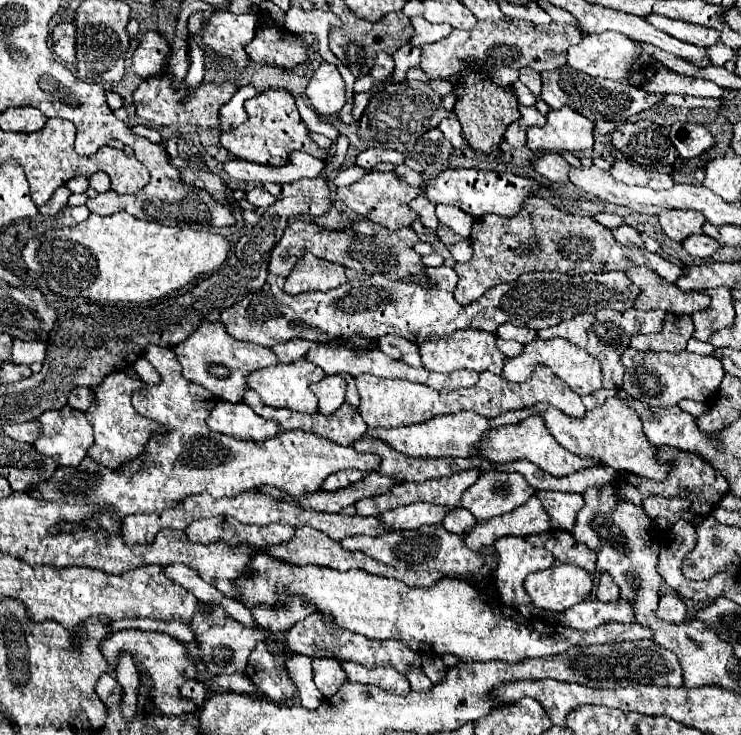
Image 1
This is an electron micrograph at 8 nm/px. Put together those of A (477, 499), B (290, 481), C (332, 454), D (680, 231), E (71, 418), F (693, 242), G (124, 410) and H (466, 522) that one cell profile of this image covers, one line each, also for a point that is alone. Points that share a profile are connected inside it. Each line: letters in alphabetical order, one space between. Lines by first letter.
A
B C
D
E
F
G
H

